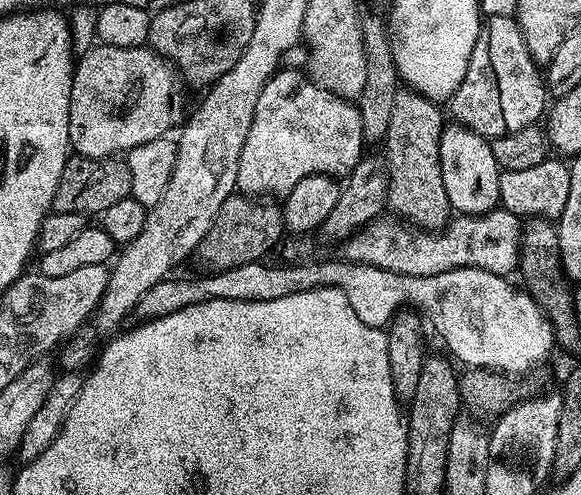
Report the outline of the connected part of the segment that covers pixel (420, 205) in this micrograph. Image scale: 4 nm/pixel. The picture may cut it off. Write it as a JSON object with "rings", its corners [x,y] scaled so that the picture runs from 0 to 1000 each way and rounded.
{"rings":[[[690,180],[678,202],[671,259],[657,289],[668,339],[666,422],[718,461],[762,461],[775,446],[768,378],[761,372],[757,277],[768,253],[752,208],[718,182]]]}

